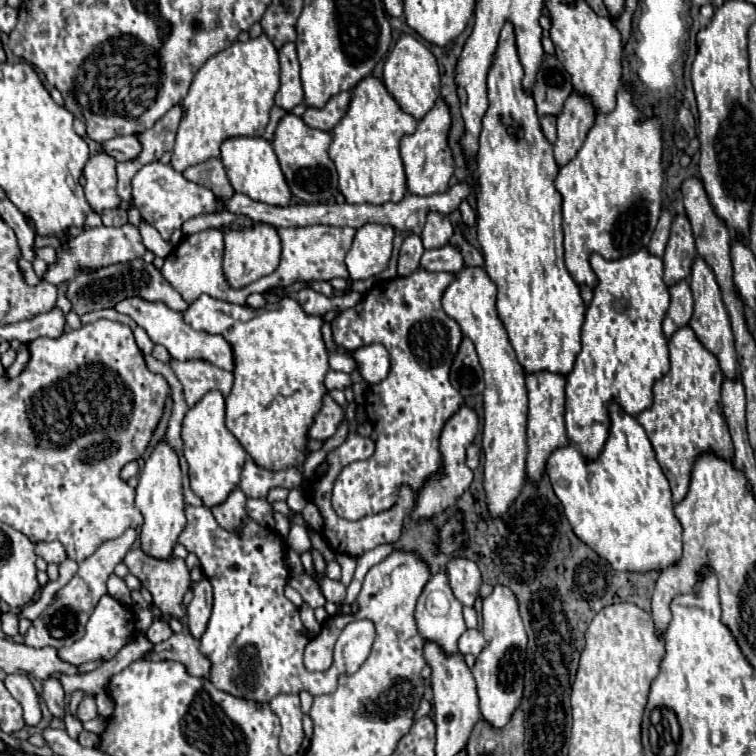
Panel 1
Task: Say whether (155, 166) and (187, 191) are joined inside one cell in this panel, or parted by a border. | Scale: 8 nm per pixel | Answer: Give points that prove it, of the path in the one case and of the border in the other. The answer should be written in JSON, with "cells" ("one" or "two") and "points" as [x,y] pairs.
{"cells":"one","points":[[176,186]]}

